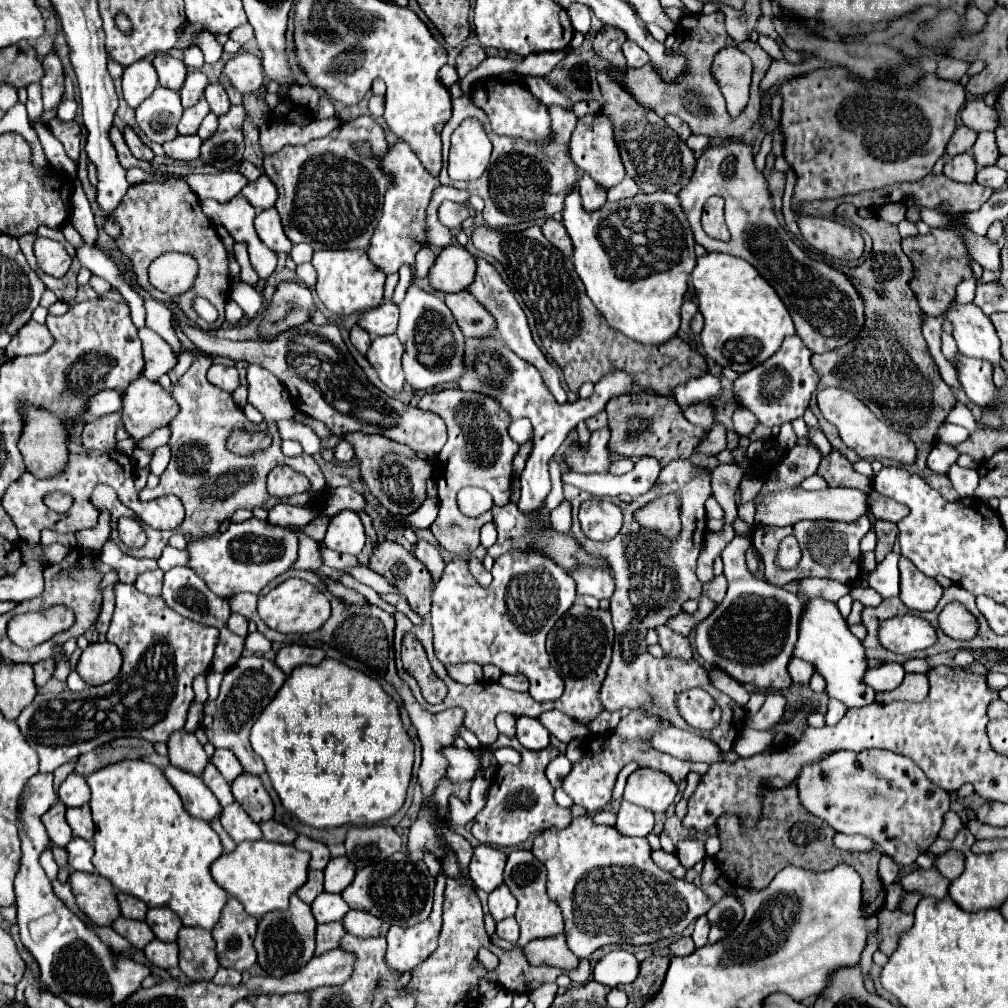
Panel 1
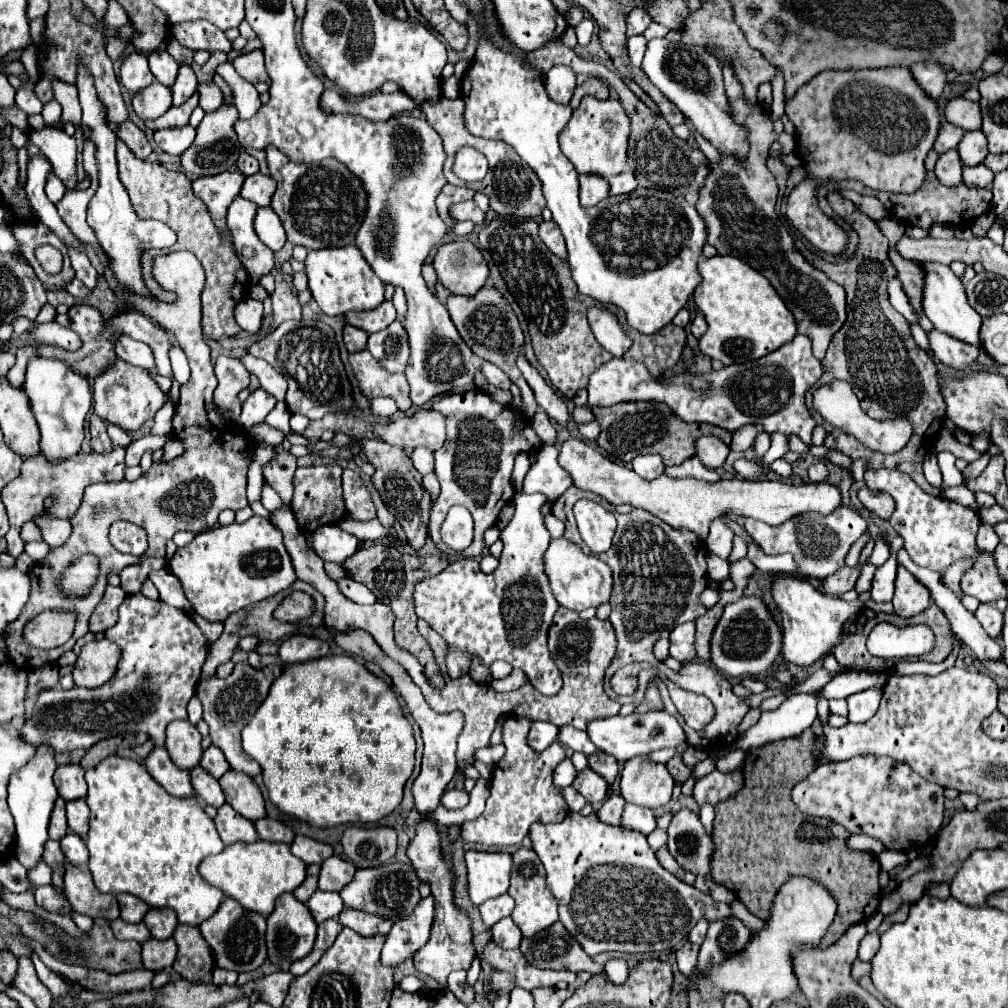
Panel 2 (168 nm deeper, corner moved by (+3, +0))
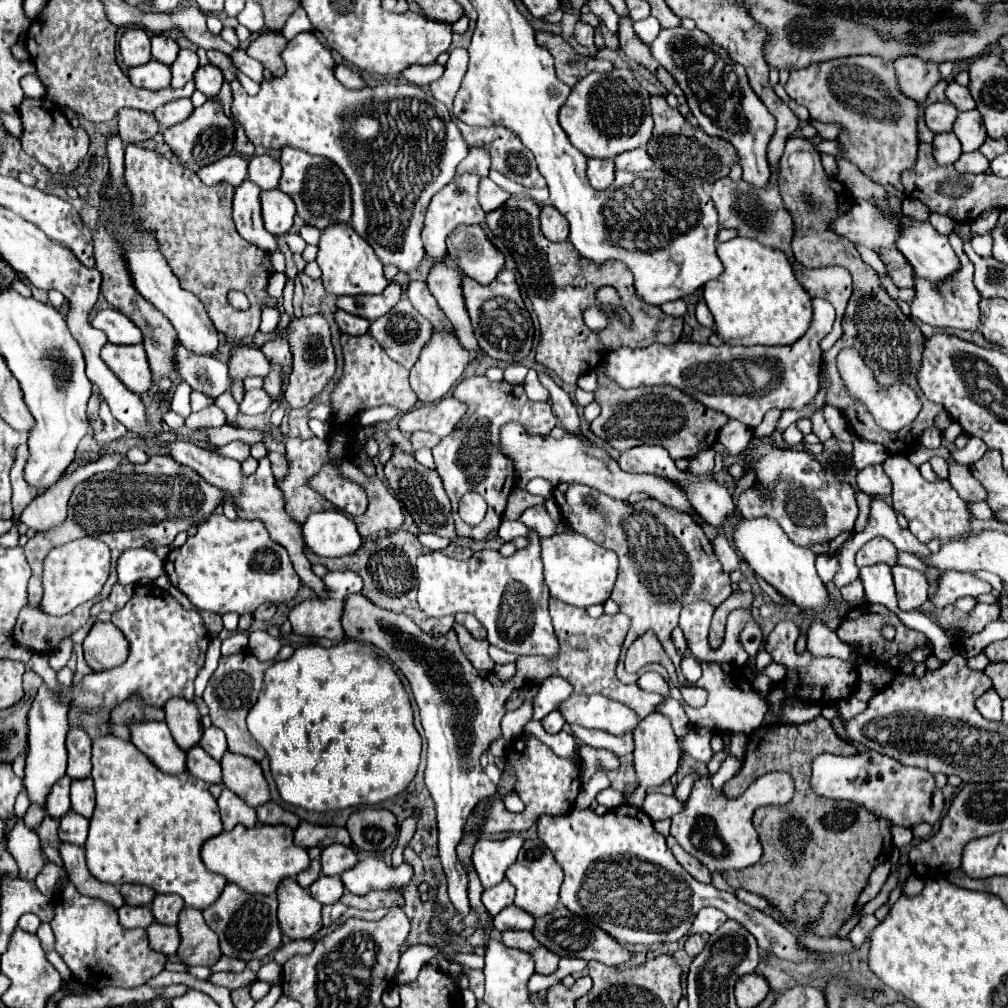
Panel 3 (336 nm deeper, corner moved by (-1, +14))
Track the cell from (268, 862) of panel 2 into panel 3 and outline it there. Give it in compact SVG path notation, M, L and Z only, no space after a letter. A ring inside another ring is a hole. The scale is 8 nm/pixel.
M256 824L252 828L236 826L230 832L222 832L220 836L210 838L202 846L202 862L208 870L222 874L228 882L238 884L242 890L250 894L266 894L274 896L282 878L296 878L302 870L310 866L308 852L294 844L292 828L288 826L268 826Z

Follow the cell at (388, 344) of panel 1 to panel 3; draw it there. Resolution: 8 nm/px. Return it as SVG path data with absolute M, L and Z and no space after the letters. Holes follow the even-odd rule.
M406 294L388 314L374 320L368 332L392 360L408 366L418 362L420 350L432 338L430 322L410 304Z

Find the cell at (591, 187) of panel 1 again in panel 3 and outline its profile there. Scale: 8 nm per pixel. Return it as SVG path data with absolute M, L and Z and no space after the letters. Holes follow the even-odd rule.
M588 160L588 180L592 188L606 190L614 182L614 162L612 160Z

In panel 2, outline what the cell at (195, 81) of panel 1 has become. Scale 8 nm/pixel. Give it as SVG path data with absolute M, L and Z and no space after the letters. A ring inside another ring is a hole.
M180 66L180 72L178 72L178 78L172 86L172 94L174 94L174 104L184 104L184 100L188 100L198 88L198 82L196 82L196 74L190 66Z

